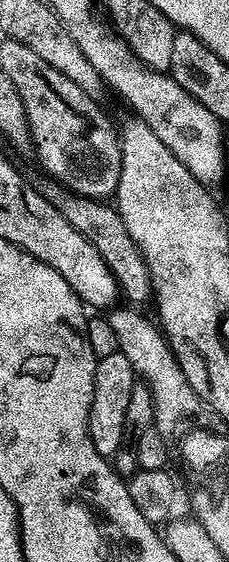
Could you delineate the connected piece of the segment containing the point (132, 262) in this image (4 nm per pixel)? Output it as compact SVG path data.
M42 176L34 178L35 190L45 199L49 199L49 203L53 203L53 207L57 207L57 211L61 211L65 219L69 219L72 227L81 231L81 235L85 235L85 239L89 239L93 247L97 247L97 255L105 259L109 271L113 271L113 279L117 279L120 294L124 298L128 297L131 300L128 302L131 303L150 302L153 297L151 272L137 243L133 243L133 235L129 235L129 230L125 228L125 219L121 219L118 208L103 199L82 197L62 184L56 183L52 178Z

